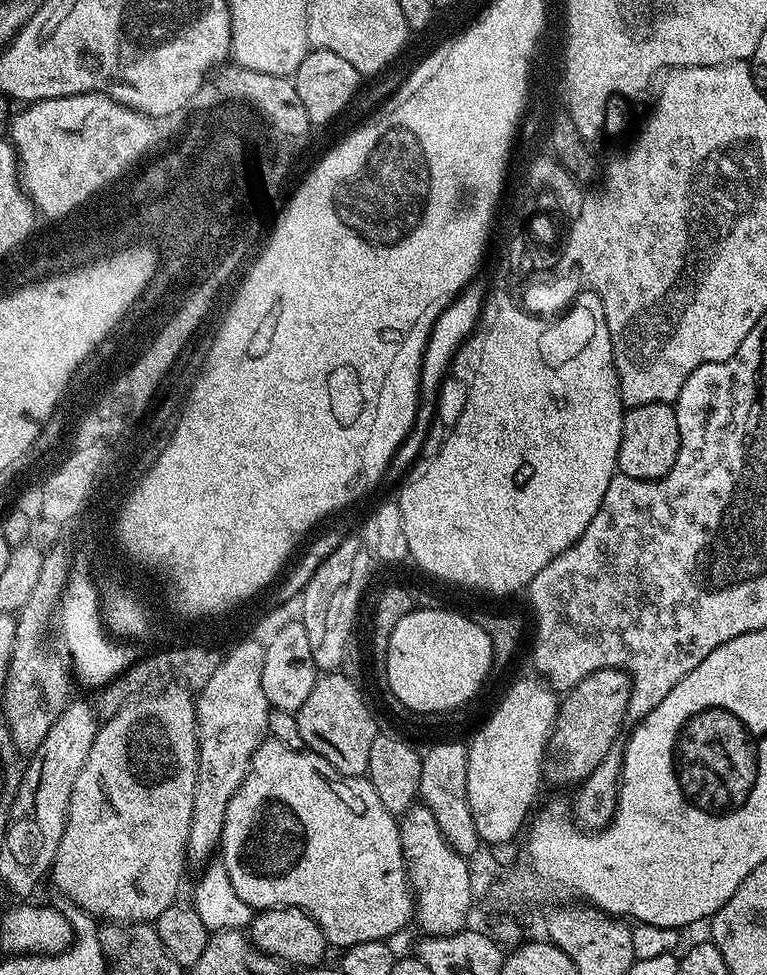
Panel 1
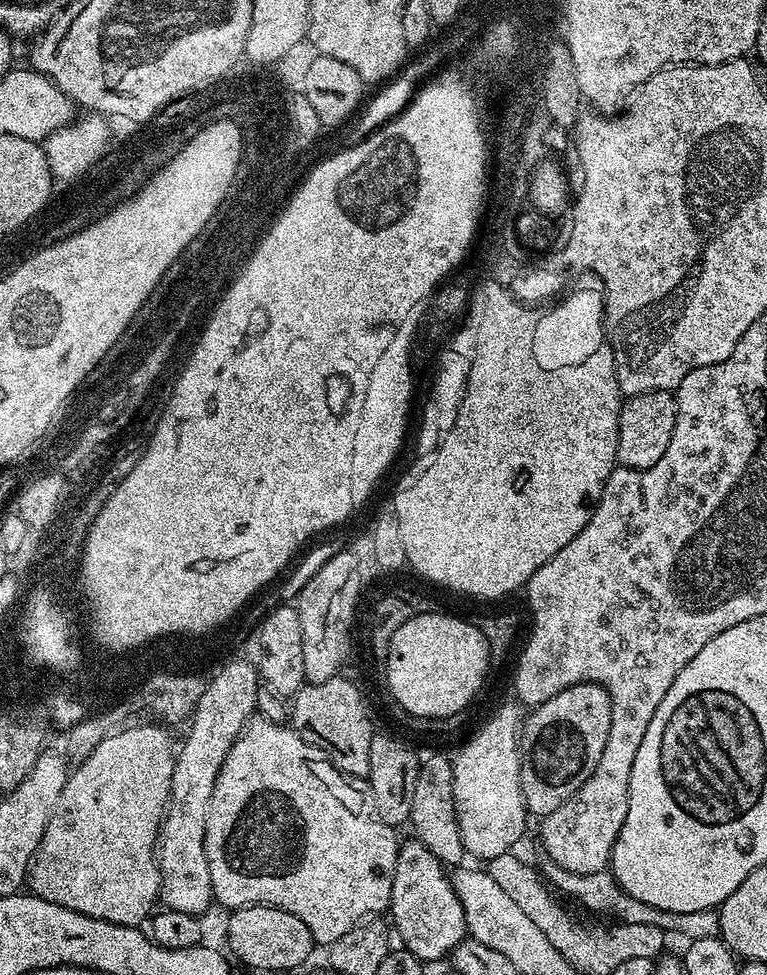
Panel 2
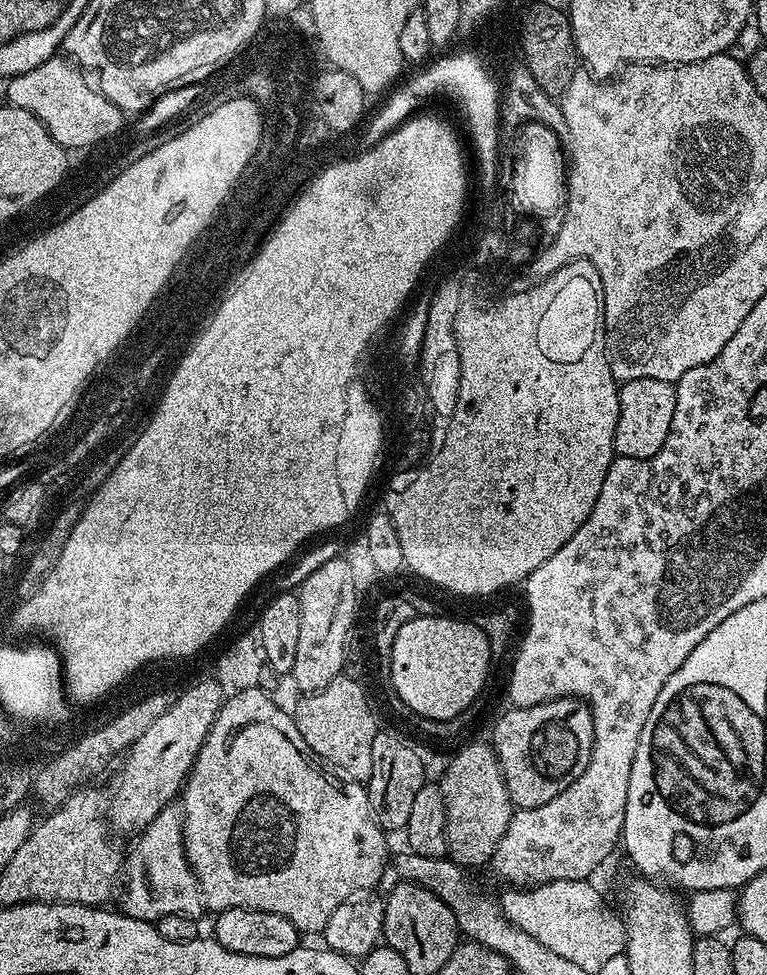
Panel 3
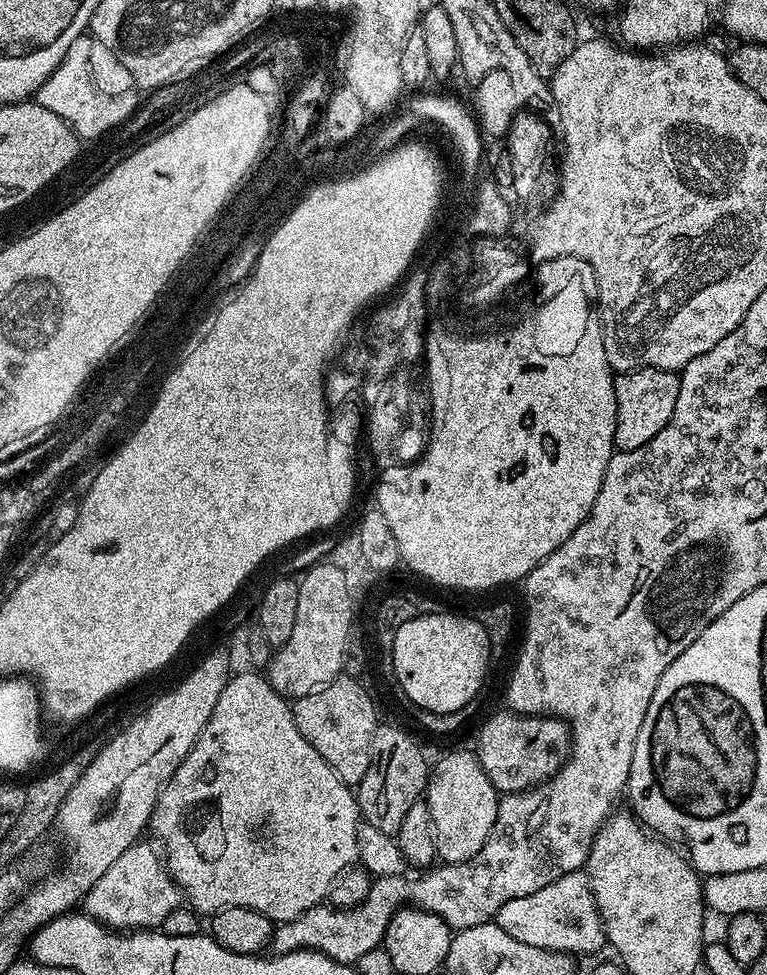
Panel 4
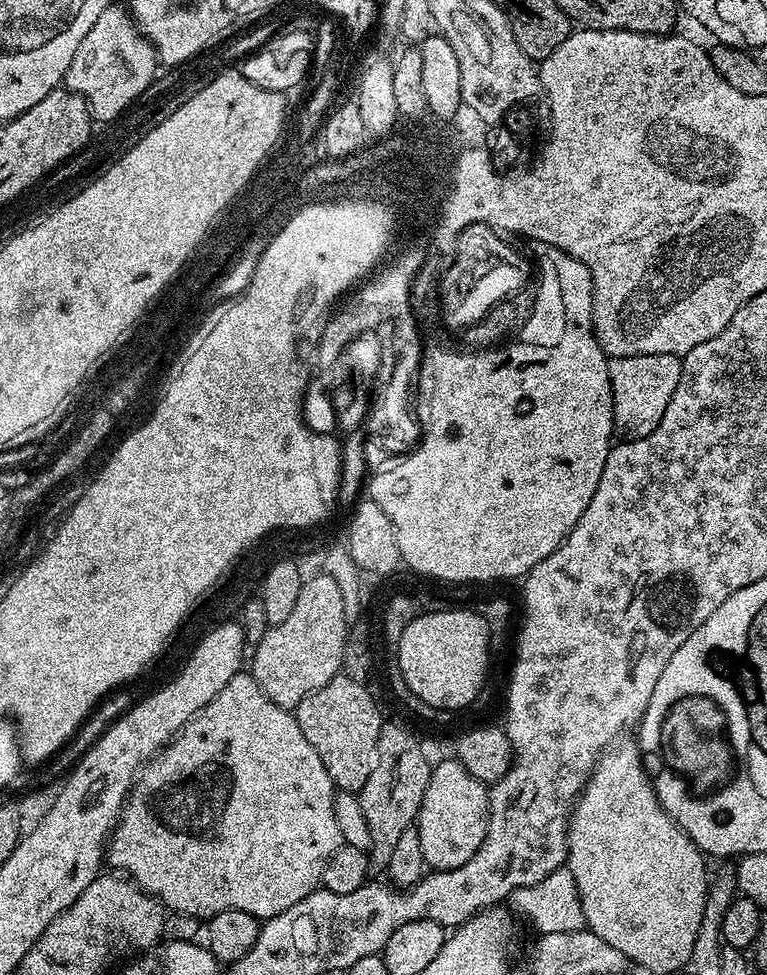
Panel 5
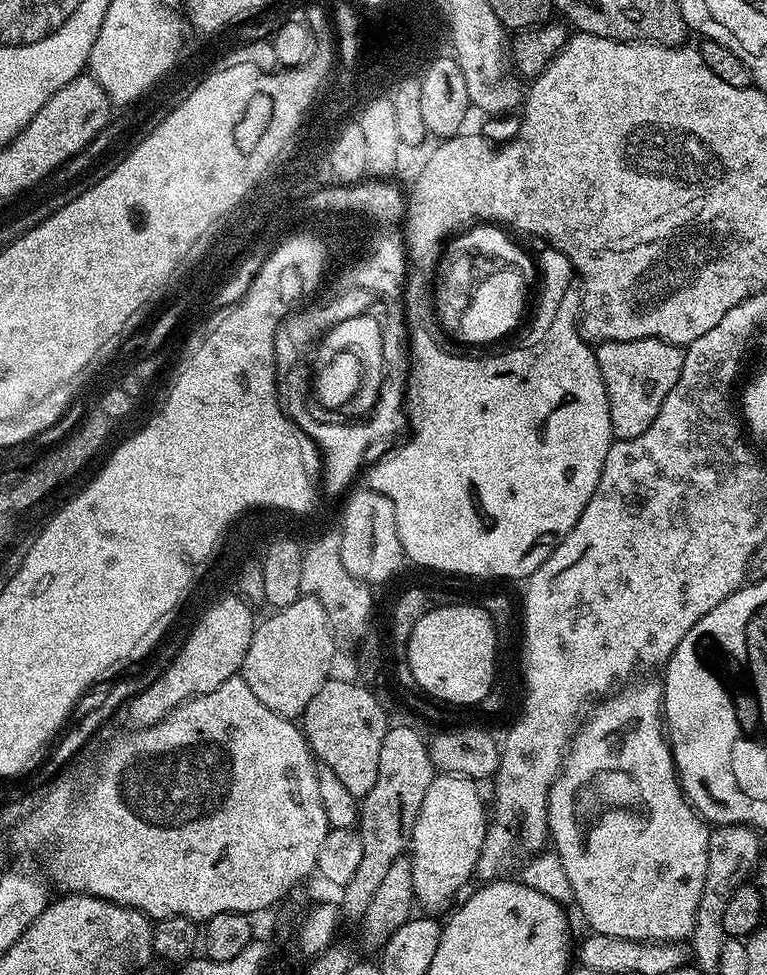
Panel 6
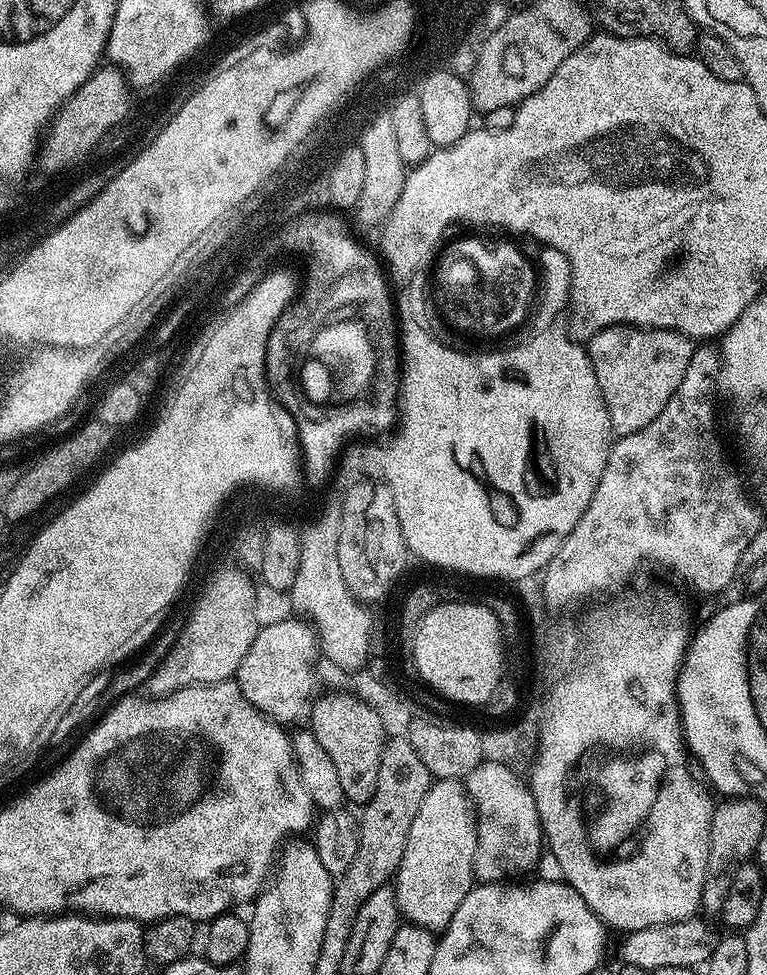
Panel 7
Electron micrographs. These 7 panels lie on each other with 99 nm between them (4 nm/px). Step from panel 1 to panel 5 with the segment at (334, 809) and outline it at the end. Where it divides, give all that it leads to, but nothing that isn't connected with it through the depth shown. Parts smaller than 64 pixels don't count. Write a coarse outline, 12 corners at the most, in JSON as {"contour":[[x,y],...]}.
{"contour":[[242,670],[106,848],[169,913],[302,902],[336,792]]}

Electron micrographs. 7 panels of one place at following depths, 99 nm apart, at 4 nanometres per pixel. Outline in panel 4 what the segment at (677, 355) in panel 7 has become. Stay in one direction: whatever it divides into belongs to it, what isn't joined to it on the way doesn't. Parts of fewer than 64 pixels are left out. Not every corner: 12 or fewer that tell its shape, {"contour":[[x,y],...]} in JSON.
{"contour":[[677,373],[615,377],[619,451],[638,450],[670,422]]}

